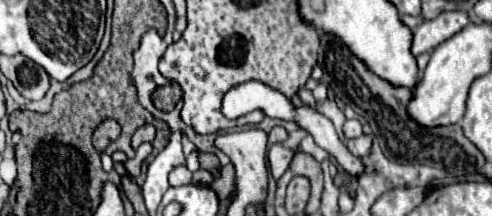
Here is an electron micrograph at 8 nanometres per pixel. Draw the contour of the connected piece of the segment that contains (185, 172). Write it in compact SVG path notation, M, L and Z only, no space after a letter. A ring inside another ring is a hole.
M183 164L183 166L175 166L169 174L169 184L171 186L185 186L191 182L191 170Z

